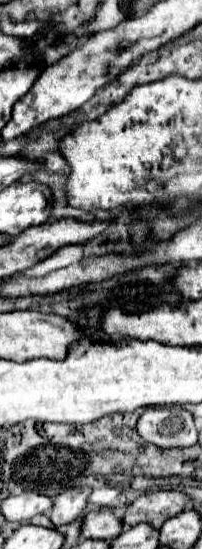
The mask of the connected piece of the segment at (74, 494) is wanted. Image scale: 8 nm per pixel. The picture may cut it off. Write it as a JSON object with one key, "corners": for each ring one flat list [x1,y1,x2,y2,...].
{"corners":[[73,487,73,489,65,489,59,495,55,495,53,497,53,509,49,515,51,523,53,525,65,525,65,523,79,519,85,505,87,505,89,493,91,493,91,487]]}

